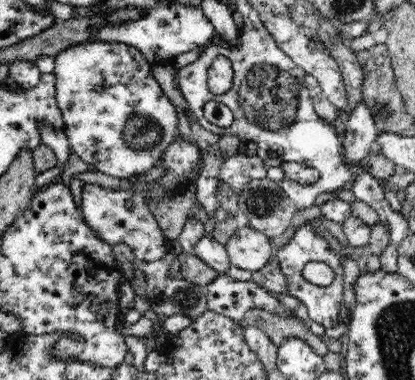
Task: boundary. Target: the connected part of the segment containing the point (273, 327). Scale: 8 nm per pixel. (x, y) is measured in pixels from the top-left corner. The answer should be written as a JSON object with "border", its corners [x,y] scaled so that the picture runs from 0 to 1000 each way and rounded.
{"border":[[[610,811],[590,826],[598,858],[627,863],[670,913],[694,889],[711,887],[735,897],[769,937],[788,932],[783,889],[761,884],[735,850],[713,832],[672,829],[629,811]]]}

